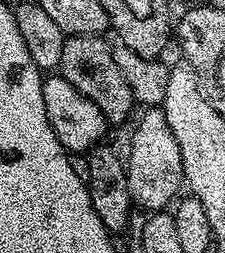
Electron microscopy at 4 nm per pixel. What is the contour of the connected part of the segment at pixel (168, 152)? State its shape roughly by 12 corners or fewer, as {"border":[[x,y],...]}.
{"border":[[147,107],[125,153],[132,202],[163,211],[184,184],[181,147]]}

